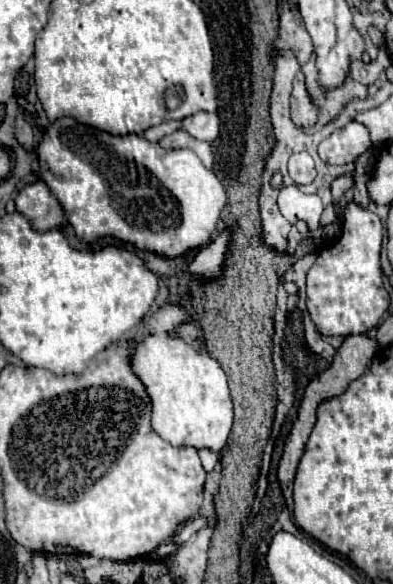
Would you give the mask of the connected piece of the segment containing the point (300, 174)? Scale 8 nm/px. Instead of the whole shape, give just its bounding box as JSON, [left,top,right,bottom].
[288,152,316,184]

